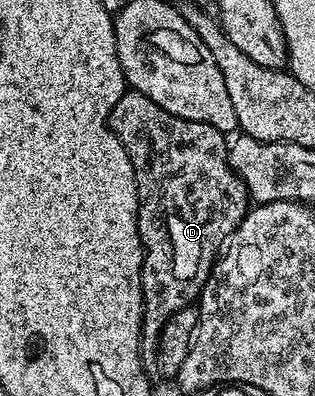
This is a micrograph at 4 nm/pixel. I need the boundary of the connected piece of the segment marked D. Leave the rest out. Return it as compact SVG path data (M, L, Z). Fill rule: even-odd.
M130 88L124 89L121 100L117 100L117 104L113 104L109 125L111 131L117 136L117 140L121 140L121 144L133 164L135 183L139 189L139 238L143 242L143 319L141 320L139 351L144 372L147 373L148 378L155 380L159 378L157 348L161 340L161 330L165 328L165 320L169 320L169 316L173 316L173 312L181 312L181 308L192 305L198 299L203 285L207 283L207 277L211 274L211 269L215 267L215 259L219 257L223 247L226 246L231 233L239 227L241 220L247 215L249 195L247 185L235 175L235 169L231 166L228 135L223 134L217 128L213 128L209 124L185 120L181 116L173 116L173 112L165 112L165 108L161 108L161 104L153 104L153 100L149 100L149 96Z

